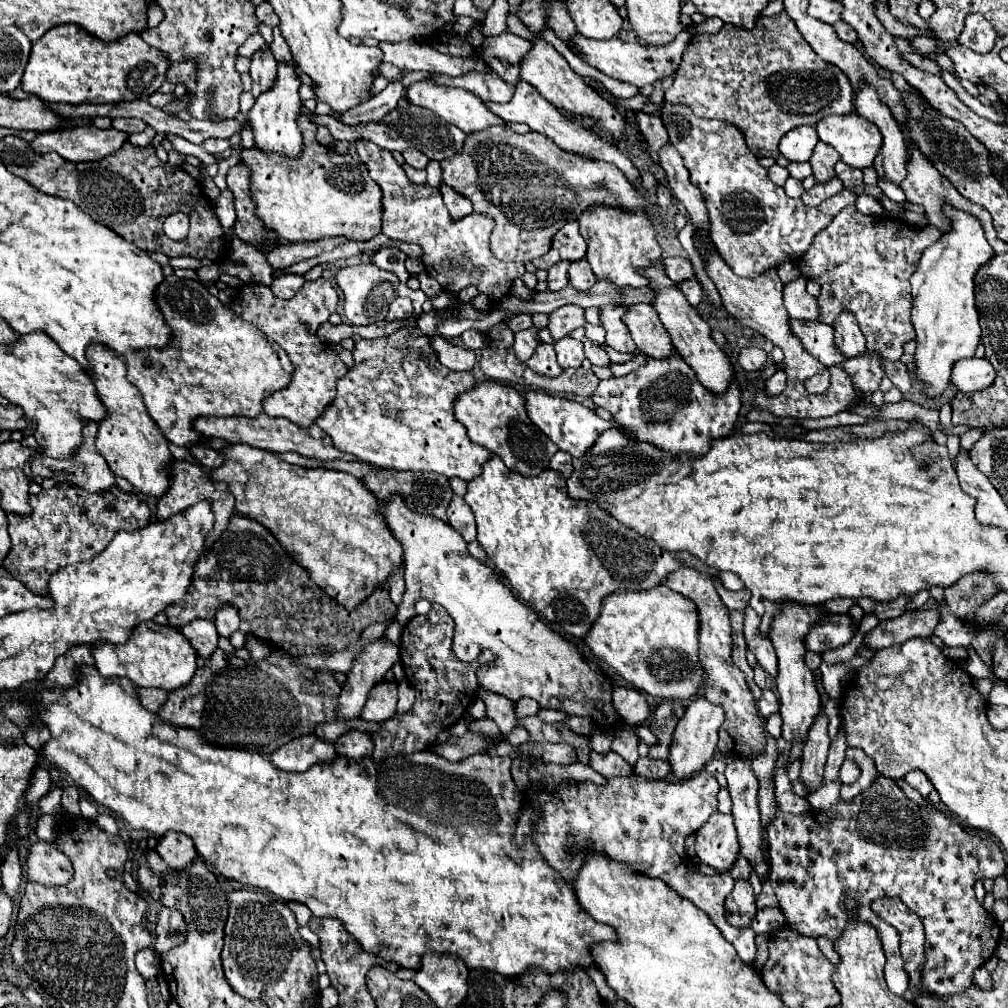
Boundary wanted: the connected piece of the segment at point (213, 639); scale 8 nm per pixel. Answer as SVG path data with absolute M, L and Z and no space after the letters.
M193 620L185 626L179 626L177 630L191 642L201 658L211 656L213 648L217 648L217 630L213 628L211 620Z

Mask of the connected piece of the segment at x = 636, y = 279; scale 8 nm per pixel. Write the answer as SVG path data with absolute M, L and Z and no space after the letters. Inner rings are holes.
M591 208L579 220L581 236L587 240L587 262L593 268L597 280L607 280L619 288L643 288L649 284L641 272L655 266L661 260L661 246L655 240L653 224L645 214L627 214L617 208Z

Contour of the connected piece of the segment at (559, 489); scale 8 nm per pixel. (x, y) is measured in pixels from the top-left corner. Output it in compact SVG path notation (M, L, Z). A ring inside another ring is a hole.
M493 454L493 458L485 464L483 472L467 484L465 502L471 506L477 522L477 540L483 546L483 550L489 556L489 562L509 580L511 588L519 594L519 598L533 606L549 624L557 624L563 632L585 638L595 620L601 614L601 604L607 594L619 592L619 590L649 590L673 574L679 568L693 568L699 572L705 572L713 578L717 594L721 596L723 604L729 610L743 610L751 598L747 590L731 592L727 590L719 580L719 570L709 568L707 564L701 564L693 554L689 552L667 552L661 546L657 546L653 540L647 540L645 536L637 534L633 528L617 522L609 512L605 512L596 502L583 502L573 500L565 492L565 478L557 478L557 472L545 470L537 478L525 478L517 476L515 472L509 472L499 456Z

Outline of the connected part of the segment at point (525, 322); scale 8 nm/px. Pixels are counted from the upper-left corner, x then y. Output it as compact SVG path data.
M521 314L521 316L515 316L507 322L507 326L513 330L513 332L519 332L519 330L527 330L527 328L533 328L533 322L531 322L531 316L529 314Z

